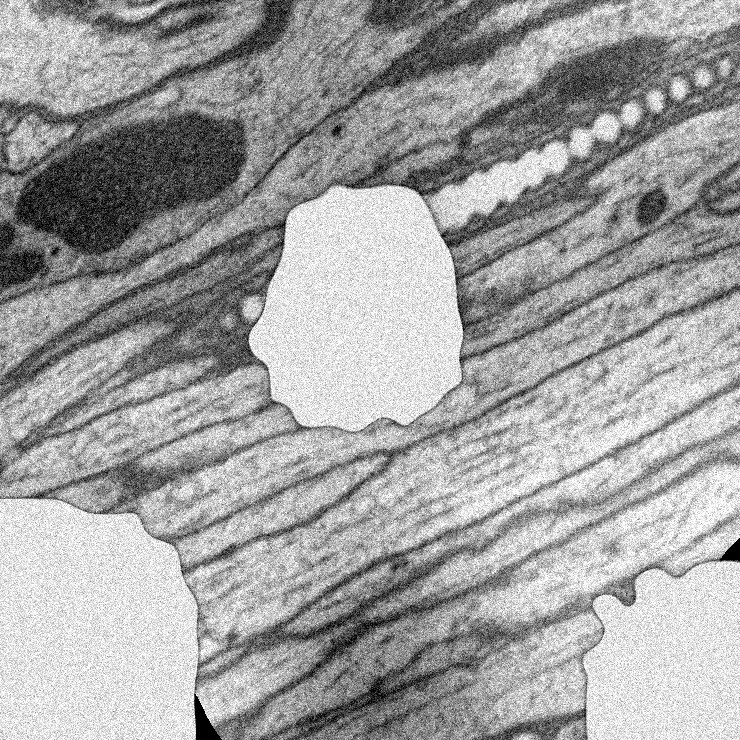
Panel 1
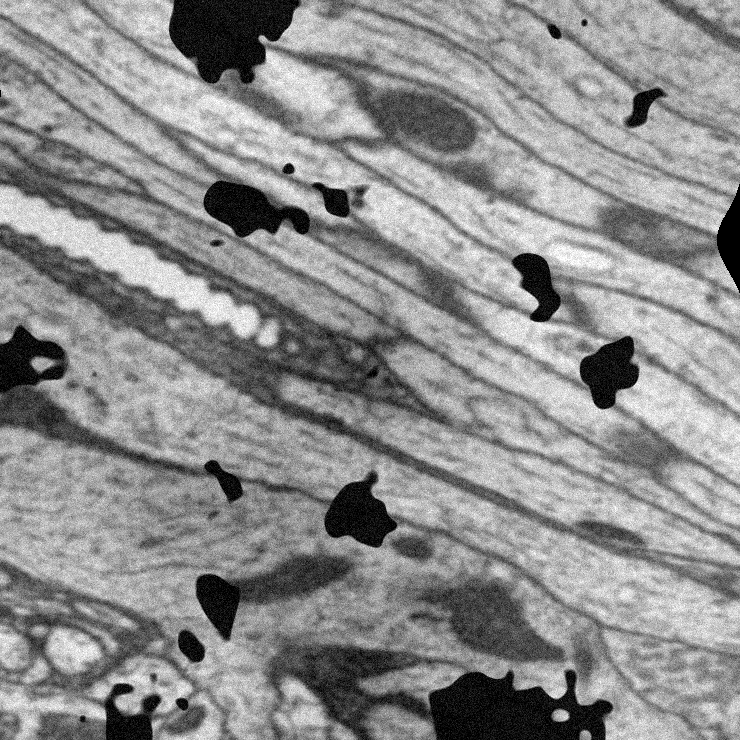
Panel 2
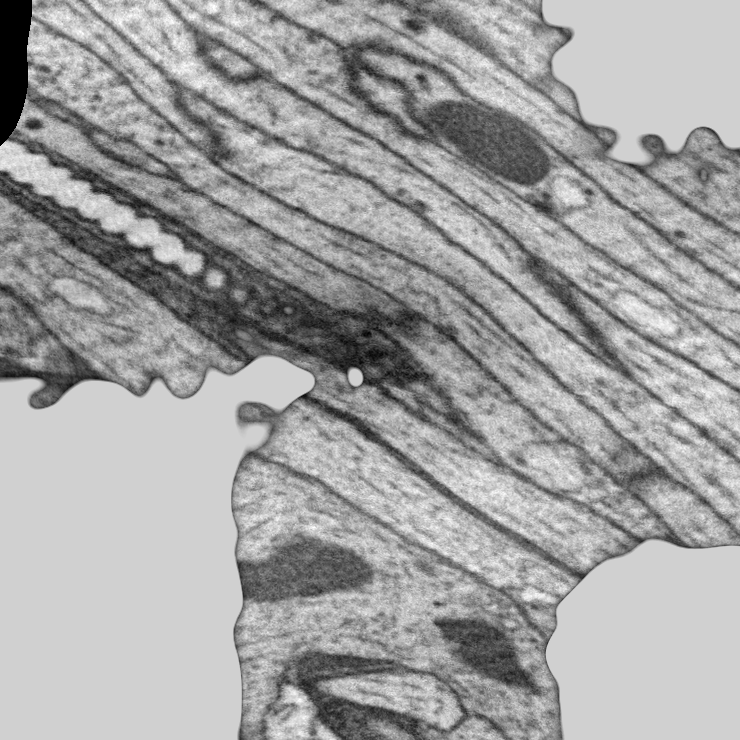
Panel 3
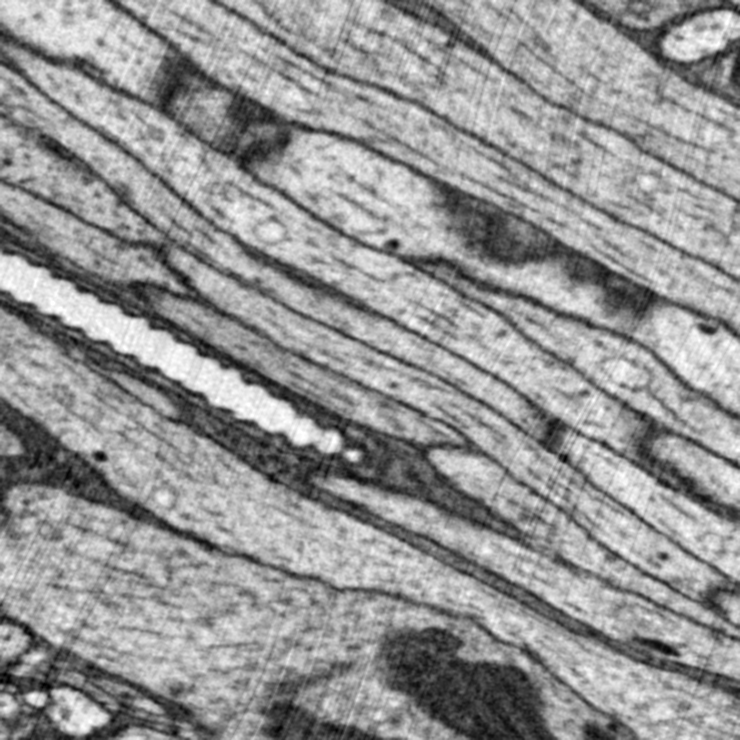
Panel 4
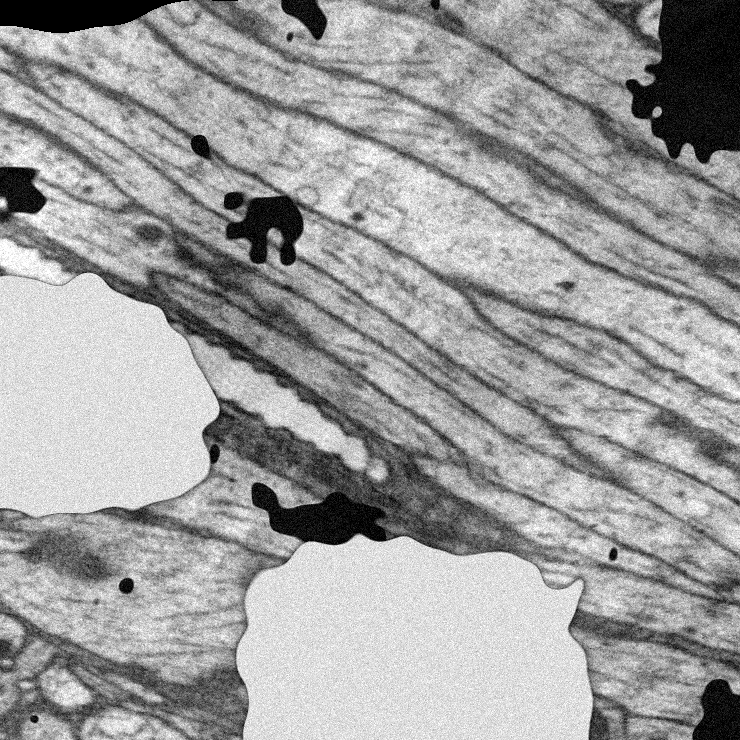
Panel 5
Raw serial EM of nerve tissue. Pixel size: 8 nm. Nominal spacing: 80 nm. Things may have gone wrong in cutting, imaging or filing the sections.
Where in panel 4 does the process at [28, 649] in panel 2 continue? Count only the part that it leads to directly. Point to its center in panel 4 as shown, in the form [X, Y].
[0, 703]

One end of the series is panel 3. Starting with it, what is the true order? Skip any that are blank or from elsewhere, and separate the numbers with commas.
3, 2, 4, 5, 1

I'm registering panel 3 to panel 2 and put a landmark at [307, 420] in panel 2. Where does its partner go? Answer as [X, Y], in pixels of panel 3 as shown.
[333, 414]

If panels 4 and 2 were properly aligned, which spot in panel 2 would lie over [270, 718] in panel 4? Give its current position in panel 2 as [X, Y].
[240, 621]

